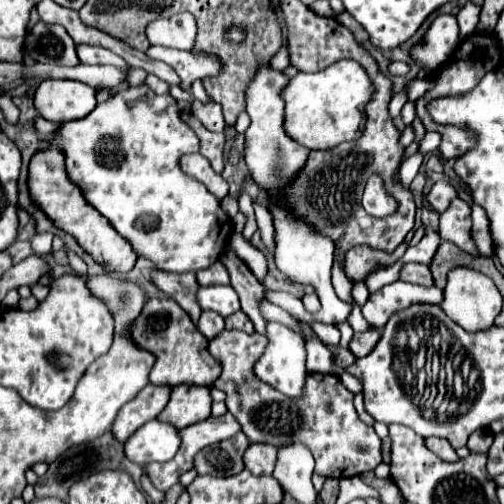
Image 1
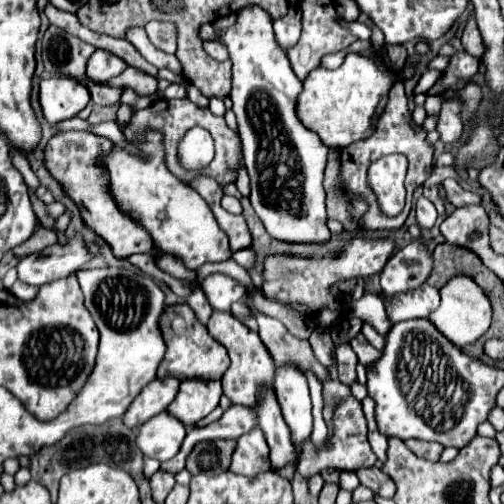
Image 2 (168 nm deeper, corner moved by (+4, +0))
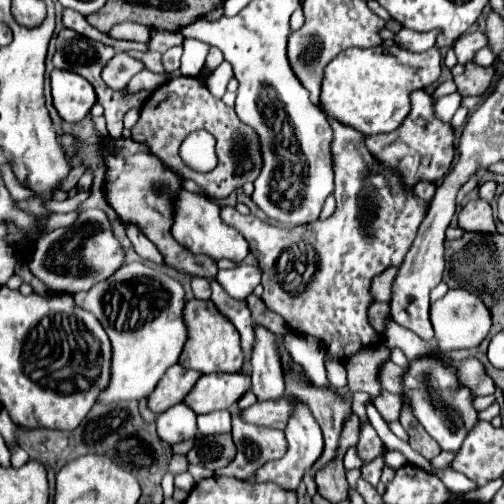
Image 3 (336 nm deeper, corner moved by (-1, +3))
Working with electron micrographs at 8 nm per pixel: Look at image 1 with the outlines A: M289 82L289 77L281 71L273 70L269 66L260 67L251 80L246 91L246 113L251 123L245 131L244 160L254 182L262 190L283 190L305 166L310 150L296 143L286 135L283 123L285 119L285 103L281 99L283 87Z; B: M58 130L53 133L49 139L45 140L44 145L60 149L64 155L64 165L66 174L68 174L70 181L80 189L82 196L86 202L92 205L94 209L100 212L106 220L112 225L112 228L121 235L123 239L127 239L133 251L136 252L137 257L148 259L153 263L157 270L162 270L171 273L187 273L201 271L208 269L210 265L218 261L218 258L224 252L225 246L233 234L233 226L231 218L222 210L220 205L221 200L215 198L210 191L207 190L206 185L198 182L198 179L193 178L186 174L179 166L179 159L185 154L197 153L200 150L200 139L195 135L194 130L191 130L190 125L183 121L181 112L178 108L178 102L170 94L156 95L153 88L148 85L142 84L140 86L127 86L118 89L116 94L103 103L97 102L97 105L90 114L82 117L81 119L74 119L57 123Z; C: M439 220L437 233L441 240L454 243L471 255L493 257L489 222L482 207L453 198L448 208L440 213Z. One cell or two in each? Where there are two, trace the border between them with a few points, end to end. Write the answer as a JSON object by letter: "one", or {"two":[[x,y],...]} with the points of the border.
{"A":"one","B":"one","C":{"two":[[471,206],[470,237],[479,254]]}}

